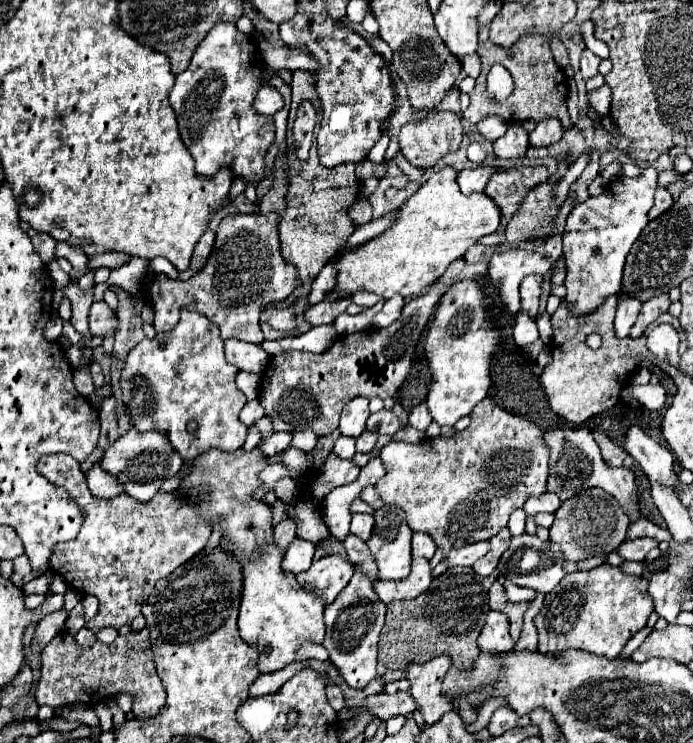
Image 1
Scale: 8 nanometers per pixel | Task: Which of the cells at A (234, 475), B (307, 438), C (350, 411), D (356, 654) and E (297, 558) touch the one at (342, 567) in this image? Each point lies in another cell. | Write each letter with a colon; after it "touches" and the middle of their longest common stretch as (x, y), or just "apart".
A: touches (310, 591)
B: apart
C: apart
D: touches (342, 589)
E: touches (305, 571)

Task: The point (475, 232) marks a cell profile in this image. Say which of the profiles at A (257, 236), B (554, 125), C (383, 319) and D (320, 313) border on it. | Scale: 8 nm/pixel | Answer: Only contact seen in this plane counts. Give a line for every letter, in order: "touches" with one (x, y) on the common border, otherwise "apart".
A: apart
B: apart
C: touches (394, 295)
D: touches (338, 298)

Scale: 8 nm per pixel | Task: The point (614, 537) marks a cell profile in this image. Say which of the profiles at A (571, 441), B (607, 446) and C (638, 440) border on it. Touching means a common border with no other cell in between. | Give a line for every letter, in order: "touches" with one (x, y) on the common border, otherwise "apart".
A: touches (607, 493)
B: apart
C: apart

